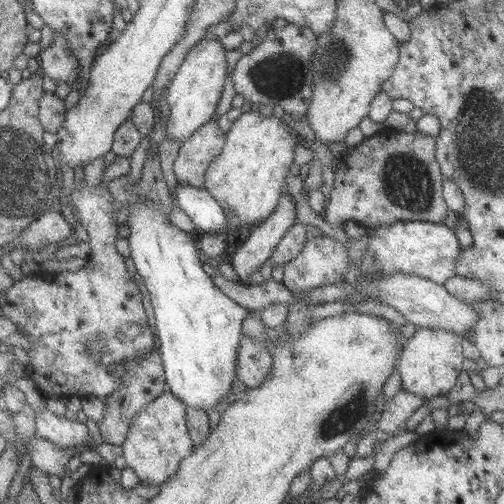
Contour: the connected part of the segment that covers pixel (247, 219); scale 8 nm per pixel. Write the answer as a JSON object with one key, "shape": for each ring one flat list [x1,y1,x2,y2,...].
{"shape":[[260,111,242,113,226,135,222,152,210,163,205,174,205,188,224,212,234,213,245,234,266,220,278,206,284,180,294,164,296,133,288,132,281,118,264,116]]}

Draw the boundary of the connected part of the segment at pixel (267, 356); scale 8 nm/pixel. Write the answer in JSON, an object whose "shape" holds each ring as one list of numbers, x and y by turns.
{"shape":[[244,334,237,358,237,378,249,388,258,388,273,367,273,354,261,343,254,343]]}

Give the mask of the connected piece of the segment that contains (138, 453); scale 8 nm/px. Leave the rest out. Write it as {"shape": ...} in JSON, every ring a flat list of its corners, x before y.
{"shape":[[169,390,149,402,134,415,126,441,123,442,123,457,128,467,134,470,140,484,162,485,179,472,182,460,191,455,195,444,187,429,186,406]]}

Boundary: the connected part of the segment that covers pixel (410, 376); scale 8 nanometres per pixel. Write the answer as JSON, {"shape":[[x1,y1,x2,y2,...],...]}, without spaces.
{"shape":[[417,327,414,335,404,342,398,362,402,388,421,396,424,400,448,394,458,382,458,375,462,372,462,362,464,362,462,340,464,337,470,339,470,334,459,335,444,329]]}

